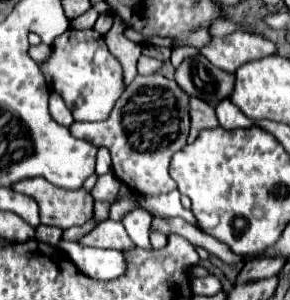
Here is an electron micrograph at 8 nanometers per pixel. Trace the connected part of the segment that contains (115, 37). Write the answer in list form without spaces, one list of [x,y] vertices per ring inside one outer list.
[[[115,20],[113,28],[111,28],[103,38],[105,38],[111,54],[113,54],[113,56],[121,62],[121,66],[123,66],[123,82],[129,84],[129,82],[137,76],[137,60],[139,60],[139,56],[141,56],[141,46],[123,36],[123,30],[125,30],[125,28],[127,28],[125,22]]]

